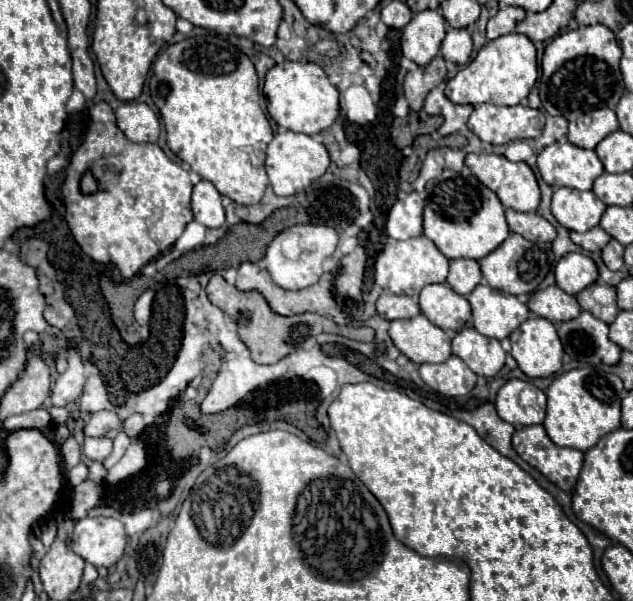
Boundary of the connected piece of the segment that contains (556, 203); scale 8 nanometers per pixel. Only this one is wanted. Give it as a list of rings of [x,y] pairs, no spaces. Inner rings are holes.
[[[557,188],[551,202],[555,220],[567,230],[585,232],[599,224],[605,204],[593,192],[581,192],[575,188]]]

